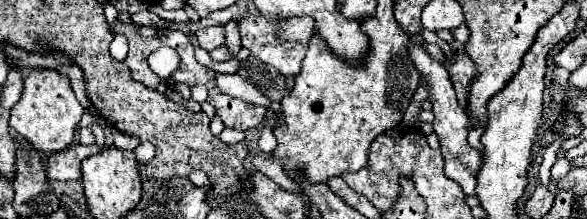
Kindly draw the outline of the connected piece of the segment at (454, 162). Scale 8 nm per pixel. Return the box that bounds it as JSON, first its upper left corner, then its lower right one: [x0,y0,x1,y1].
[409,42,481,196]

